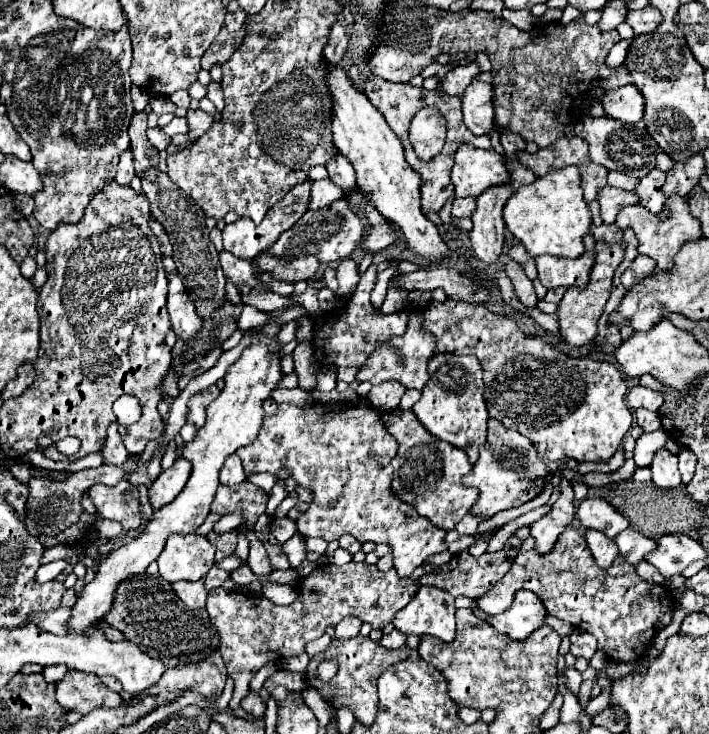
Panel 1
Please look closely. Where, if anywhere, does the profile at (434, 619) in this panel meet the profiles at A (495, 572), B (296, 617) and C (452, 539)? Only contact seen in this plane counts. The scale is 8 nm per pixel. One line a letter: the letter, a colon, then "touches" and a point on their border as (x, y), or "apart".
A: touches (439, 588)
B: touches (406, 604)
C: apart

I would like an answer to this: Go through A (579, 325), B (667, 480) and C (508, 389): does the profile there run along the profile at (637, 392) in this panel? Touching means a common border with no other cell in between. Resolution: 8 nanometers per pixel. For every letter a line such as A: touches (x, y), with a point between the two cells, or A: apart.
A: apart
B: apart
C: touches (626, 402)

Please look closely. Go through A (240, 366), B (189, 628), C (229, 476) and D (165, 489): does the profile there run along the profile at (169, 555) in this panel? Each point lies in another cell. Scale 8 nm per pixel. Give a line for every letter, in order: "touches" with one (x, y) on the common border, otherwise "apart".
A: touches (169, 536)
B: touches (164, 578)
C: apart
D: apart

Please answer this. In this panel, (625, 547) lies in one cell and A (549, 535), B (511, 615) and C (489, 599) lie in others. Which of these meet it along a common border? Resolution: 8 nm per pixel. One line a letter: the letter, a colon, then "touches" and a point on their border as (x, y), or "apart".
A: apart
B: apart
C: touches (626, 559)

